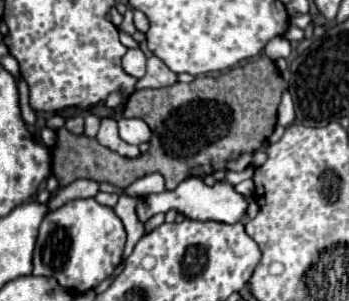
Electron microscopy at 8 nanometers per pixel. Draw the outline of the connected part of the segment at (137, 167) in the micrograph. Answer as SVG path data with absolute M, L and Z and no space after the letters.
M268 56L250 62L250 78L246 68L234 68L218 78L198 76L190 84L176 82L170 88L134 90L124 106L124 116L136 116L148 122L152 130L148 152L138 158L124 158L106 146L92 146L92 138L88 136L76 136L60 128L56 132L56 146L52 148L52 172L60 188L78 178L126 188L146 174L160 172L166 178L166 190L174 190L190 176L204 178L216 170L242 172L252 162L254 152L274 132L282 90L284 82Z

